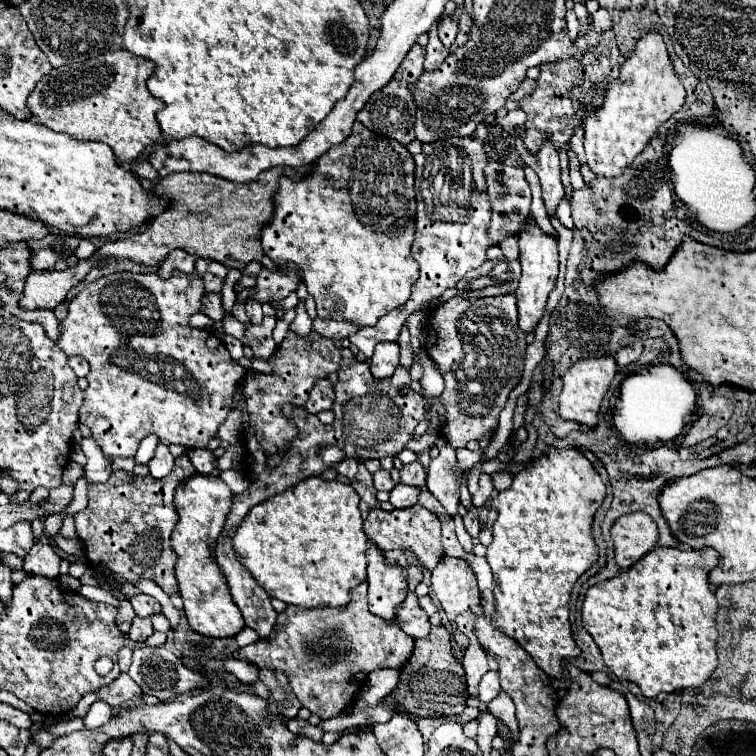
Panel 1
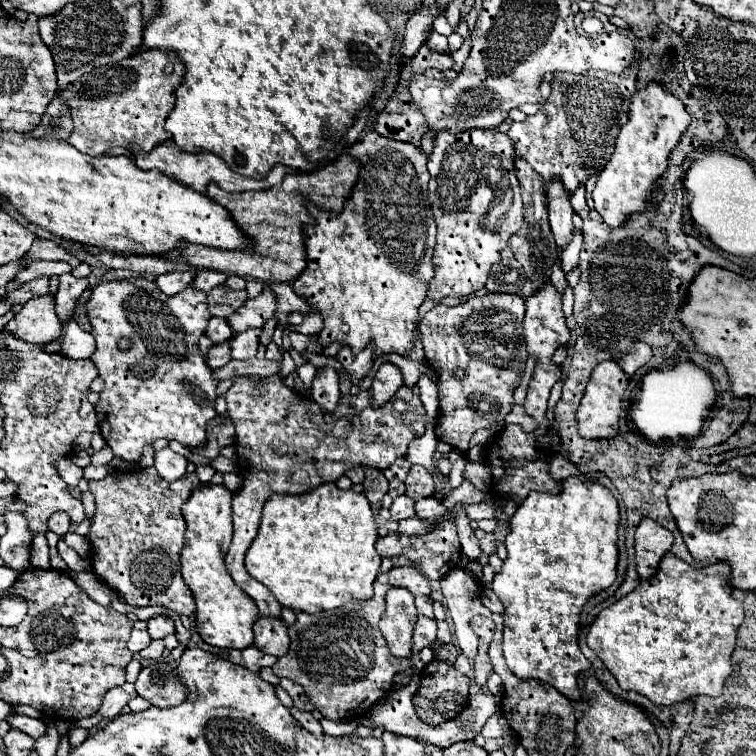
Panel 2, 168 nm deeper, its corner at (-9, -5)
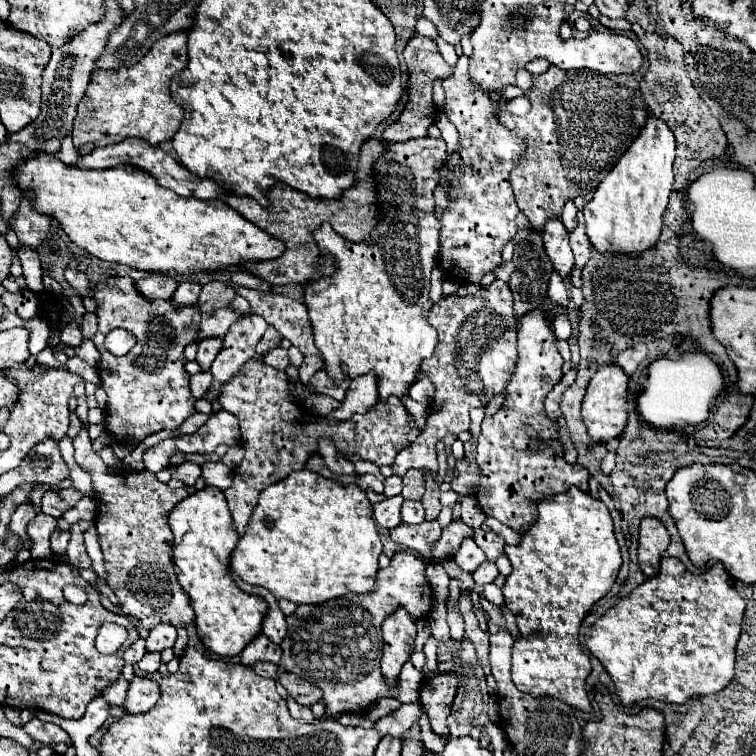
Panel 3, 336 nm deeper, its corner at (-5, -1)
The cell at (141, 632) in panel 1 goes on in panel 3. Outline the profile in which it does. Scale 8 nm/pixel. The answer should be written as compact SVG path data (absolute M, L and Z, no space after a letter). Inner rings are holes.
M146 652L144 658L138 662L138 668L144 672L156 672L160 666L160 654L158 652Z

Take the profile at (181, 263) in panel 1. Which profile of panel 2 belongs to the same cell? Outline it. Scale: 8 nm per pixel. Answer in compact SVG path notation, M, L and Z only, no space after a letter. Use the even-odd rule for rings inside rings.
M186 270L186 272L170 272L170 274L162 274L158 276L154 282L158 284L158 288L164 294L178 294L184 288L188 288L194 280L194 272Z

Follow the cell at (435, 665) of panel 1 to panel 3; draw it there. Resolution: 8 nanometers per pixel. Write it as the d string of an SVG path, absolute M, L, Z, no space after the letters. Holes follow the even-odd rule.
M434 674L424 680L420 690L420 704L428 714L430 726L436 734L446 736L446 716L450 714L450 706L454 694L458 690L456 674Z

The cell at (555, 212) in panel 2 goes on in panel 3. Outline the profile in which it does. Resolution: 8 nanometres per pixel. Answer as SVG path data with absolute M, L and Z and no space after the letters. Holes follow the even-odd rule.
M554 216L546 222L546 226L544 226L546 254L550 256L554 270L560 272L562 278L568 278L568 274L574 266L574 254L572 254L572 248L568 244L568 236L570 234L558 216Z

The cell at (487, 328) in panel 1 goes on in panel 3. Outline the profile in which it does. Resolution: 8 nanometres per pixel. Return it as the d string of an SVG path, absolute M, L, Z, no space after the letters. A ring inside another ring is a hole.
M494 280L472 296L446 296L430 308L428 322L438 330L438 344L430 358L422 362L422 370L436 386L434 410L426 420L426 428L416 438L416 446L404 448L392 468L396 476L404 476L410 468L436 470L436 442L446 434L458 436L470 428L470 410L484 408L488 396L502 392L516 368L516 324L512 292L506 282Z

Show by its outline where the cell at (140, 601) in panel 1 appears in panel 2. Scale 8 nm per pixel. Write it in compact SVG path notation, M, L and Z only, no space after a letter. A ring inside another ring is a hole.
M154 616L152 620L148 620L148 632L150 632L150 638L152 640L160 640L160 638L166 638L170 634L174 634L174 622L172 618L168 616Z

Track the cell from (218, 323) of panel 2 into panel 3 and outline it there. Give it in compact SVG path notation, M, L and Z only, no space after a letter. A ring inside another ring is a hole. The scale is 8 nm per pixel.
M204 338L198 342L196 362L202 366L202 370L210 368L210 364L214 362L220 348L222 348L222 338Z

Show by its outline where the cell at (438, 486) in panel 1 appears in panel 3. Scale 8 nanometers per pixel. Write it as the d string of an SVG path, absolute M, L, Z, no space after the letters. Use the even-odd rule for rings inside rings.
M464 538L464 542L462 542L458 554L454 556L454 560L464 572L474 572L486 560L486 556L472 538Z

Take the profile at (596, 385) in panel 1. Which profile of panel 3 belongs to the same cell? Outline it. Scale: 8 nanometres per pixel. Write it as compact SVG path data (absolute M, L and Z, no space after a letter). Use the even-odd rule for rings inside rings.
M602 364L596 374L592 376L584 402L582 402L582 420L588 428L590 438L596 442L608 442L622 434L628 418L628 406L626 406L626 394L628 394L628 376L626 372L616 364Z

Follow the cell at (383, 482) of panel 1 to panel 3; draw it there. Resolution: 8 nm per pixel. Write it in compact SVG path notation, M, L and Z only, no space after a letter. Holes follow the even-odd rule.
M392 474L390 478L384 480L384 496L396 496L402 490L402 478Z

